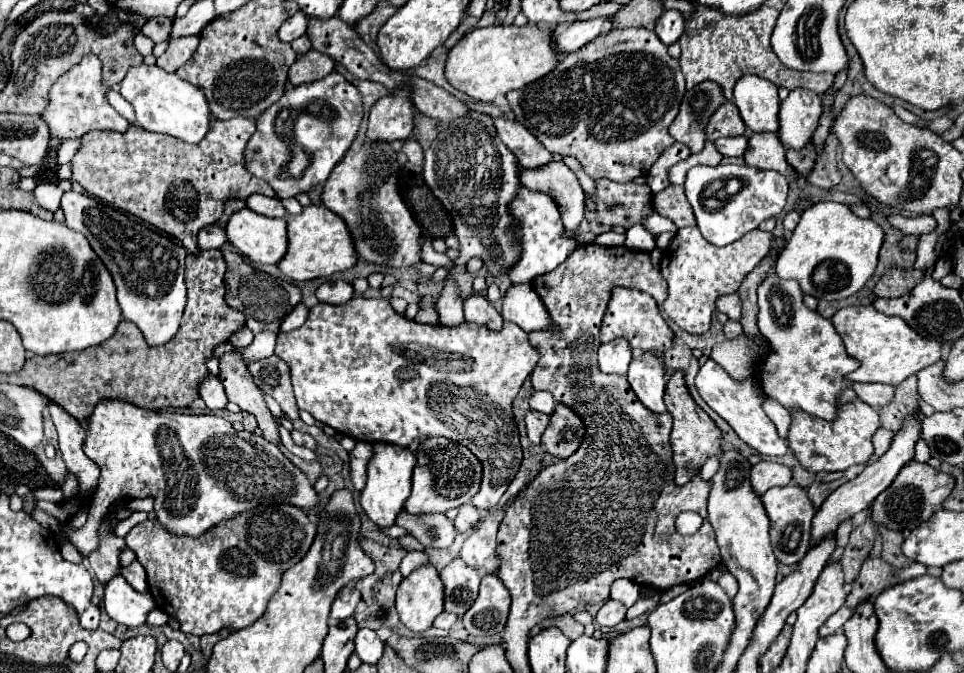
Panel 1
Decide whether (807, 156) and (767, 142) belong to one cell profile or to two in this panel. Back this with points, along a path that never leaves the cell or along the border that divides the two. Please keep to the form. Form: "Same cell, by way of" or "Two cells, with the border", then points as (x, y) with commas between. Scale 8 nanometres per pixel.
Two cells, with the border (786, 149), (785, 156), (787, 164), (790, 164), (794, 168), (794, 171), (796, 171), (798, 177)

